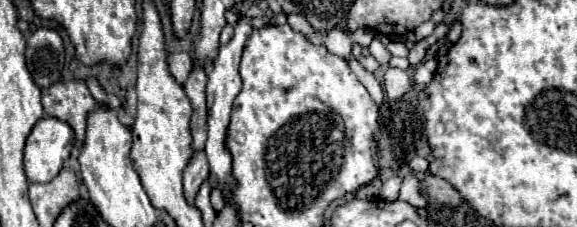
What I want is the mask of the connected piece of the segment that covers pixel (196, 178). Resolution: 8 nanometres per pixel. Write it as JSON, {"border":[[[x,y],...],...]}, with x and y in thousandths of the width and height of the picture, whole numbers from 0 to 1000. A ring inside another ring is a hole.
{"border":[[[340,665],[322,727],[315,762],[315,806],[319,806],[319,868],[326,894],[336,894],[336,868],[350,815],[350,797],[360,780],[360,700],[354,665]]]}

